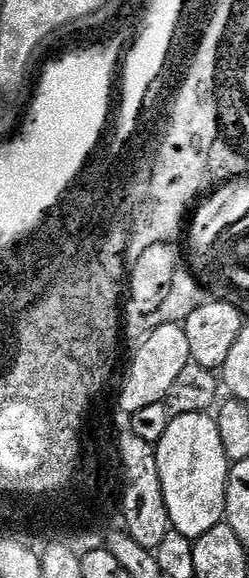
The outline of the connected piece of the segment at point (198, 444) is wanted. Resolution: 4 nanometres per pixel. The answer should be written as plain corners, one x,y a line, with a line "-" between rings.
203,411
174,415
162,439
155,446
159,461
159,481
163,481
163,501
167,501
167,513
173,522
172,530
196,541
200,535
207,533
207,529
215,529
215,525
222,523
225,517
225,490
231,464
223,453
223,440
219,438
217,420
212,414

